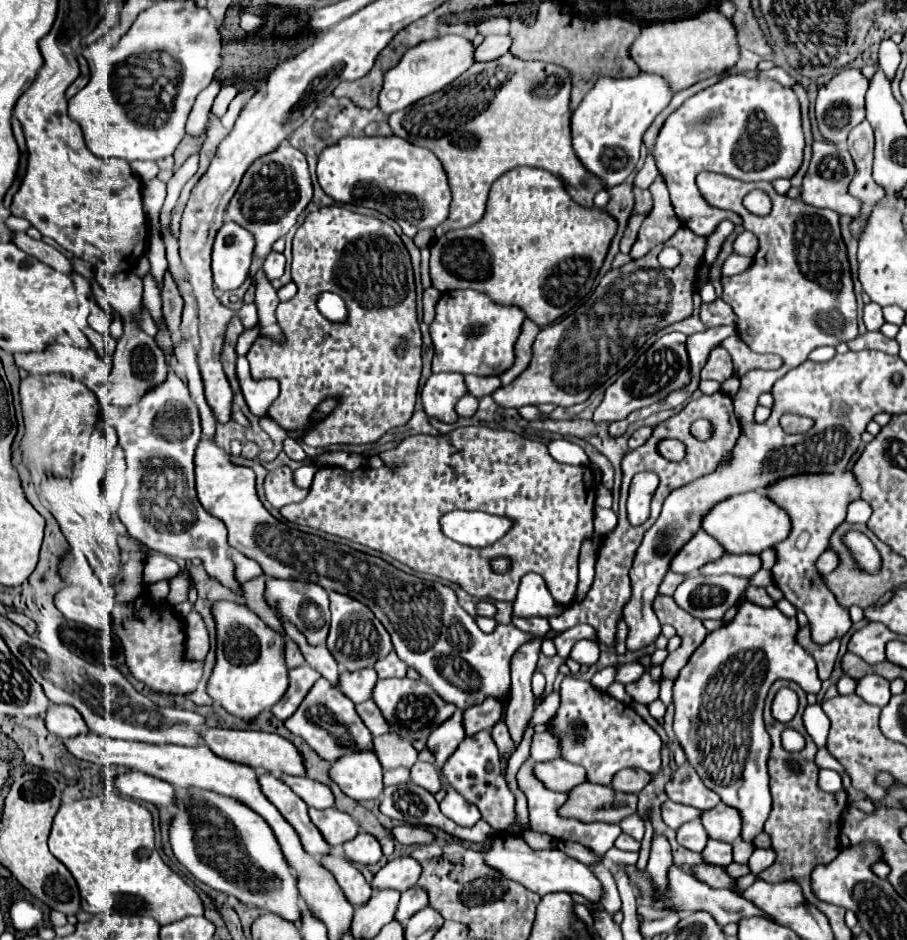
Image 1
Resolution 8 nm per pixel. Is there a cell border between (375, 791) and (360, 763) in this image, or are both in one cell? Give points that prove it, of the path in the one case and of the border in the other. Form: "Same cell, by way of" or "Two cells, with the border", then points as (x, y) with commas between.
Same cell, by way of (364, 781)

